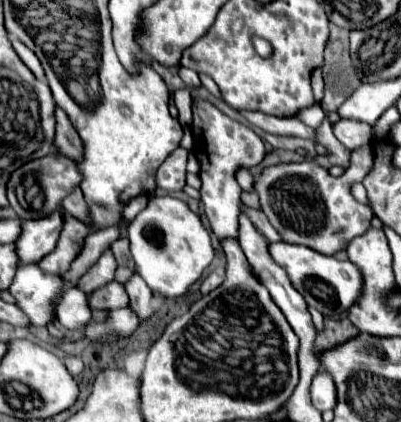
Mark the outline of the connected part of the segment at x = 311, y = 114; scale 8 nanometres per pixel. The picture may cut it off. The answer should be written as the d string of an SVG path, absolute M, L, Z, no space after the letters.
M314 105L310 109L304 109L302 113L298 113L298 117L302 117L302 121L306 125L320 125L322 119L324 119L324 111L320 105Z

